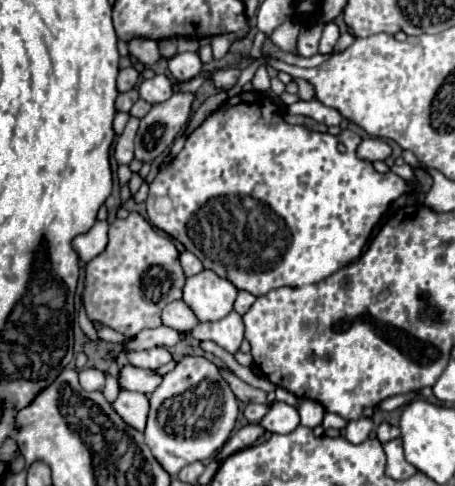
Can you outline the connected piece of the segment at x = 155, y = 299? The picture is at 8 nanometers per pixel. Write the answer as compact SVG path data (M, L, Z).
M130 212L128 218L116 218L110 224L110 242L106 250L90 260L86 266L86 290L84 290L84 310L92 322L100 322L126 338L134 338L144 328L156 328L162 324L162 310L168 302L182 298L184 272L178 262L178 250L172 240L154 230L154 226L142 218L138 212Z

